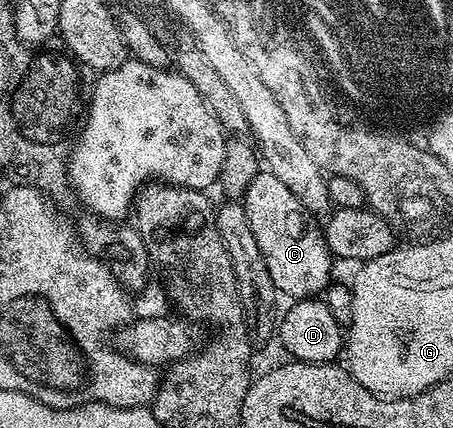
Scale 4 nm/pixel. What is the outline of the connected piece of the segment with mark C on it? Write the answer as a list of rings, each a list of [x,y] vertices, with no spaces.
[[[261,171],[249,183],[245,194],[245,208],[249,227],[253,227],[253,236],[257,239],[257,247],[261,247],[261,255],[265,255],[265,267],[269,267],[269,275],[273,279],[276,290],[290,299],[311,299],[319,293],[327,284],[333,281],[333,258],[327,250],[327,239],[324,230],[316,218],[308,211],[301,199],[289,191],[284,183],[277,179],[269,171]]]

